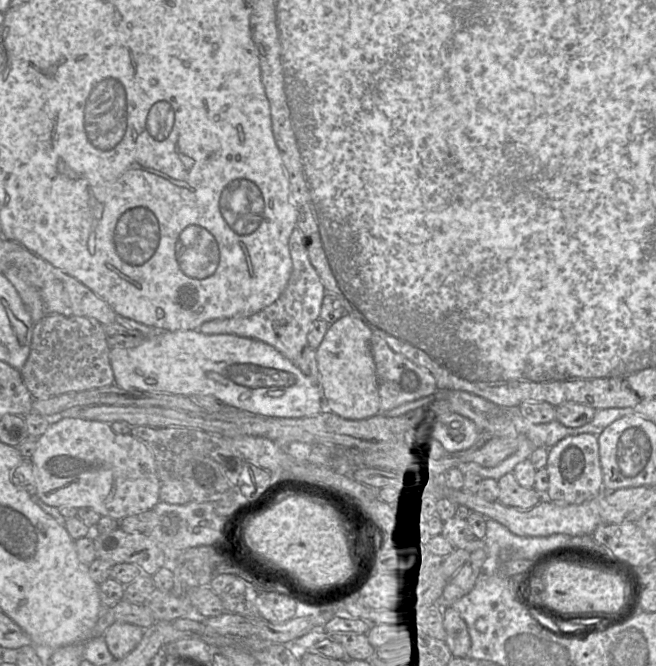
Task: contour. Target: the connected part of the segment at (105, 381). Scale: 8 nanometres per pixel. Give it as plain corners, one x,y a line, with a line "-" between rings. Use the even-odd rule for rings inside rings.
52,314
34,325
30,353
20,369
23,382
34,399
114,385
109,347
101,325
82,316

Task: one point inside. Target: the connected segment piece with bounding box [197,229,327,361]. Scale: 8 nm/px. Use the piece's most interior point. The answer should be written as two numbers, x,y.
285,324

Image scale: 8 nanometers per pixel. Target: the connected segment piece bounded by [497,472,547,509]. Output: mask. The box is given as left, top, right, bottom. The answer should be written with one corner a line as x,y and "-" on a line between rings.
512,472
503,475
498,479
499,495
497,500
506,505
518,508
532,508
545,498
533,488
521,486
515,479

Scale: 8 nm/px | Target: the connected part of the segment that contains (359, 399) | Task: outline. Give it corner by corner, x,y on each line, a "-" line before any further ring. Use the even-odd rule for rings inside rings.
346,315
331,324
315,350
324,411
357,420
380,413
380,397
375,362
371,351
372,330
361,319

